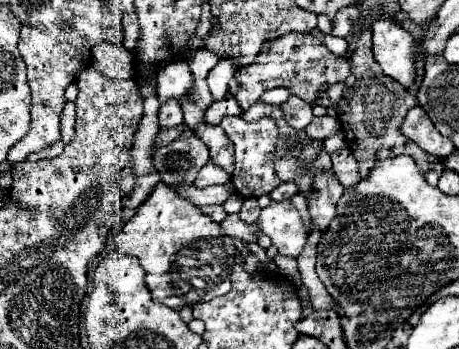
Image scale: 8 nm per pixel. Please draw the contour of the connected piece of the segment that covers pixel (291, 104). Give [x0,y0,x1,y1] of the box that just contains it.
[282,95,312,125]

